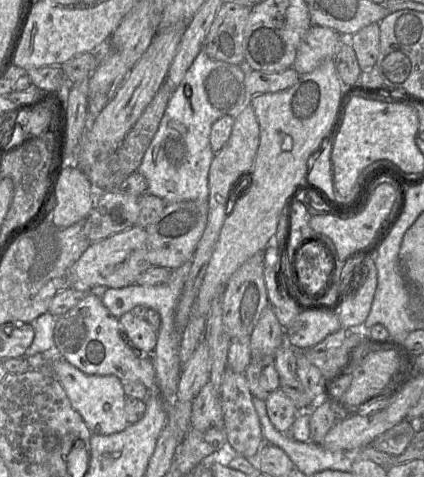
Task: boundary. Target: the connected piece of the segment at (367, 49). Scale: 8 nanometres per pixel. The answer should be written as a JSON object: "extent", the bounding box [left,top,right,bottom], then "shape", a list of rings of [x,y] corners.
{"extent":[349,23,379,71],"shape":[[[372,23],[360,29],[349,38],[349,42],[356,54],[361,71],[372,69],[379,55],[379,23]]]}

